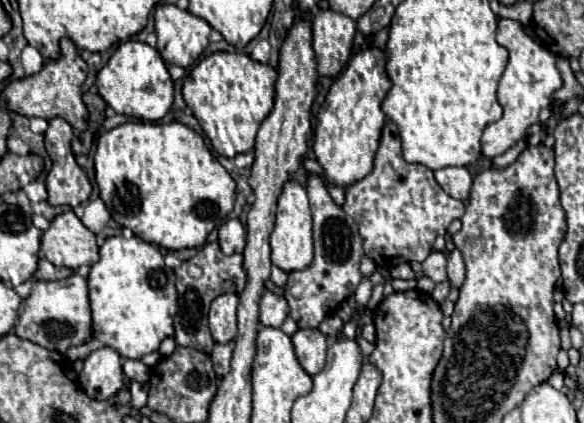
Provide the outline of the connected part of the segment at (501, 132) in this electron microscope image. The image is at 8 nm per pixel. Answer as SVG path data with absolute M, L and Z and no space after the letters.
M501 17L497 23L497 43L507 47L509 63L503 71L503 77L501 77L499 89L497 89L497 99L503 107L503 117L499 121L489 123L481 137L483 155L491 157L491 159L495 155L501 155L503 151L507 151L511 145L515 145L525 135L525 131L533 123L537 123L539 111L543 107L549 107L549 99L551 99L553 91L557 91L563 85L561 75L555 67L555 55L549 49L545 49L543 45L535 43L525 33L523 23Z

